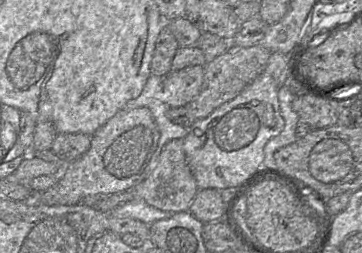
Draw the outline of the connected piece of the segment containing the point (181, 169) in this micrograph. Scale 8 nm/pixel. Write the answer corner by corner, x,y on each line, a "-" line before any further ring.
172,139
161,150
153,171
144,180
138,182
132,188
110,195
95,195
83,199
84,204
104,213
109,213
117,206
132,201
143,200
147,204
167,212
189,211
199,188
189,168
184,152
184,139

